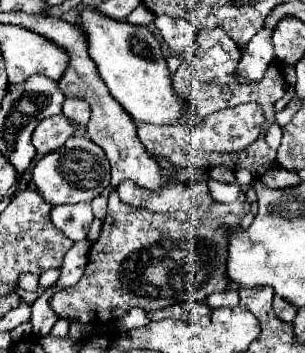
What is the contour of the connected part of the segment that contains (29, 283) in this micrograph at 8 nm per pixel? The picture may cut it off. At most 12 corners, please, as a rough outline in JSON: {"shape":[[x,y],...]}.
{"shape":[[24,273],[18,287],[29,292],[37,290],[39,276]]}

